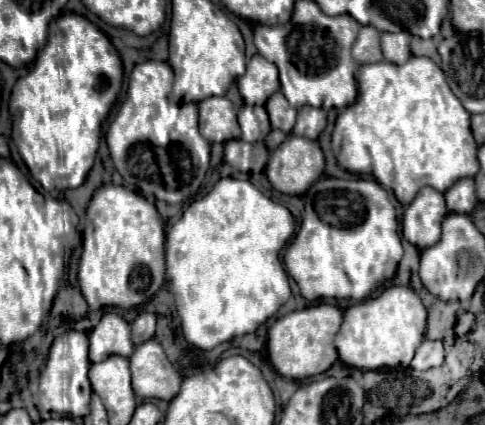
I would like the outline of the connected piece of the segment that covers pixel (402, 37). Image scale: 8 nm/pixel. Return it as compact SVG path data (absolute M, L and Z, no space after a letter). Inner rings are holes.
M398 31L398 33L382 33L382 53L384 59L396 65L406 63L412 53L410 53L410 39L412 35L408 31Z

